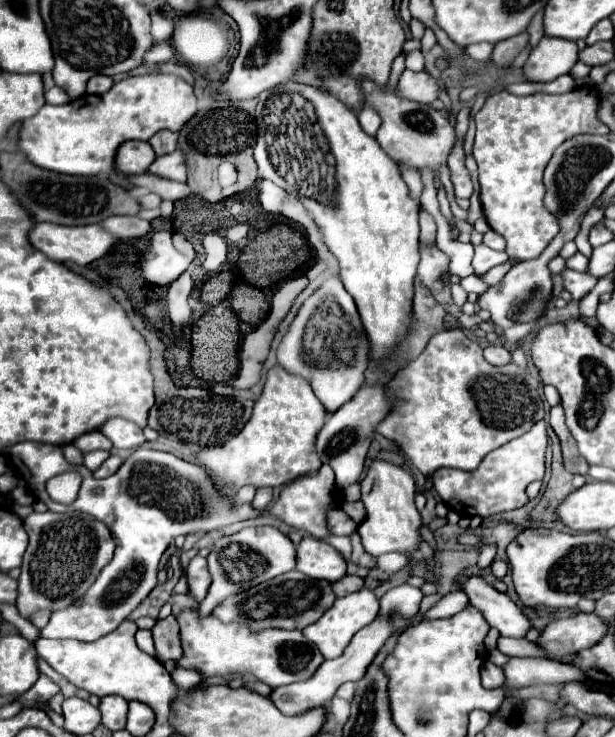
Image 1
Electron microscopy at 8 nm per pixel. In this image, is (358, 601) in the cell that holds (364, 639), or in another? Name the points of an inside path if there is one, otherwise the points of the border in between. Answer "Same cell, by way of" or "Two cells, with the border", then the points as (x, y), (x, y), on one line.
Two cells, with the border (326, 659), (341, 656), (349, 642), (353, 639), (353, 636), (379, 616)

